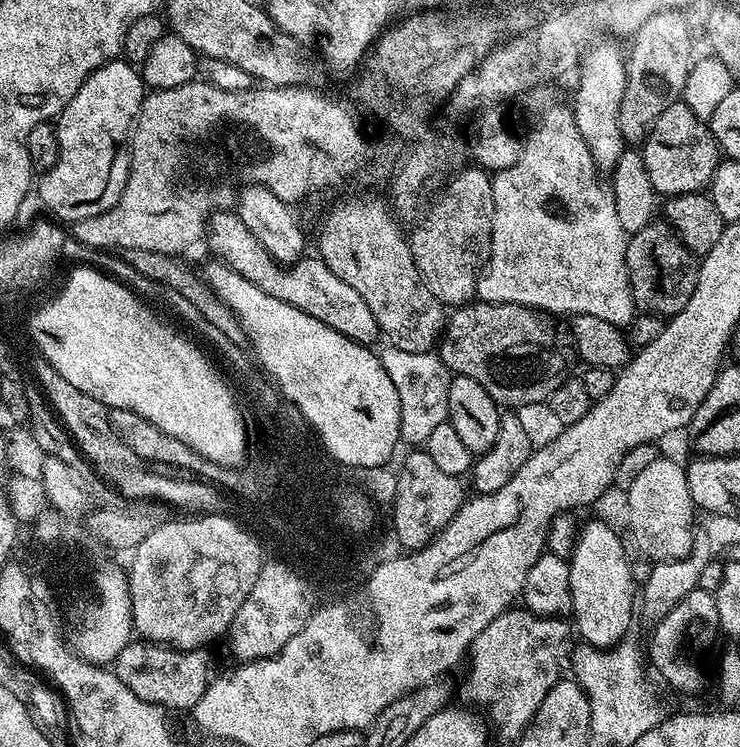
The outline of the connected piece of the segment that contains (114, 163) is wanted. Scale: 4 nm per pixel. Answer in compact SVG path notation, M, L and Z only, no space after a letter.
M117 58L88 75L78 94L74 94L74 98L70 98L68 105L55 117L58 162L54 162L54 166L39 177L38 188L40 184L40 200L57 216L52 215L57 221L75 222L94 218L116 205L126 186L130 137L136 120L140 117L145 95L143 75L124 58Z

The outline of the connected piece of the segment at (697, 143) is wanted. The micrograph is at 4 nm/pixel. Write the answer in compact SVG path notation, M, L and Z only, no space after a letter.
M683 102L670 105L654 124L642 146L646 174L654 182L654 190L661 197L685 196L691 192L704 192L712 183L722 159L711 127L690 106Z

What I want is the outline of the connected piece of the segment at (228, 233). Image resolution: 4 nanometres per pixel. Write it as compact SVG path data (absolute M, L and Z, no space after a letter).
M217 210L208 217L206 225L206 240L212 243L212 248L216 251L215 259L219 263L225 264L227 268L234 269L246 282L252 282L258 286L258 290L264 290L270 294L270 298L278 298L314 318L318 322L326 322L338 334L350 338L354 342L365 346L375 345L377 338L381 335L378 322L375 321L373 311L366 304L365 299L358 290L344 282L333 270L327 268L320 258L308 260L301 258L295 264L281 266L273 256L246 230L244 223L232 210Z

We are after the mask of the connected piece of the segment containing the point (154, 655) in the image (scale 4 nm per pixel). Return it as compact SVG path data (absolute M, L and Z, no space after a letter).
M131 642L118 654L114 671L116 677L130 691L138 694L138 698L142 698L142 702L156 704L165 710L171 708L192 710L210 683L206 653L204 650L181 650L151 642Z

